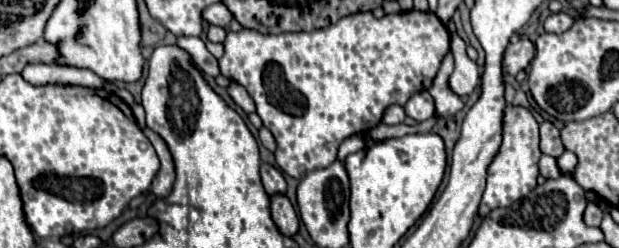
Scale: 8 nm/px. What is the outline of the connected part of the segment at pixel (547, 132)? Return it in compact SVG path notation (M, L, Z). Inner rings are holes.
M542 122L540 124L540 150L548 156L558 158L564 152L562 140L560 140L560 132L552 122Z

